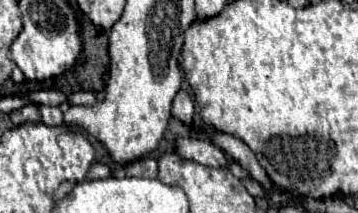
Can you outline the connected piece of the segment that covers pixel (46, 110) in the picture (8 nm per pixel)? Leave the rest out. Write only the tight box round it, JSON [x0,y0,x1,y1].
[39,106,63,126]

